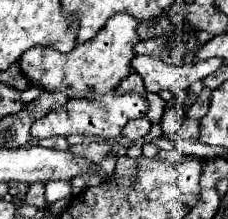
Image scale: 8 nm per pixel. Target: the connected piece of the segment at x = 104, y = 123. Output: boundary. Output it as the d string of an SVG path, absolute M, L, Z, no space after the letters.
M108 91L104 95L94 95L94 97L84 97L84 99L70 99L64 107L60 107L58 111L52 111L48 115L44 115L42 119L32 123L32 137L44 139L44 137L52 137L52 135L94 135L100 139L116 139L120 137L124 125L130 119L138 119L138 117L146 117L148 113L148 101L144 97L140 97L138 93L118 93Z

